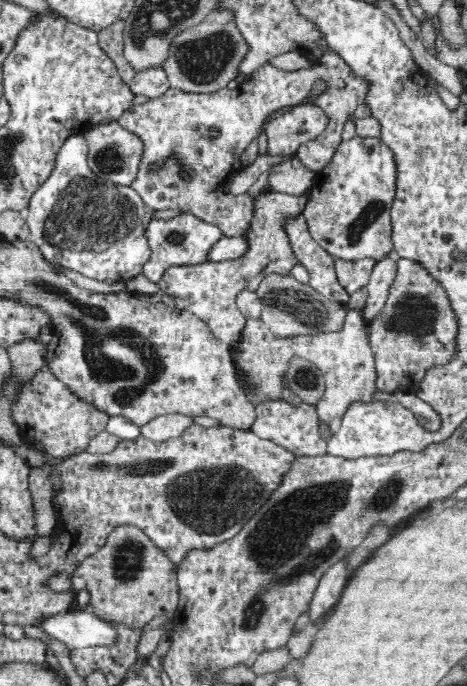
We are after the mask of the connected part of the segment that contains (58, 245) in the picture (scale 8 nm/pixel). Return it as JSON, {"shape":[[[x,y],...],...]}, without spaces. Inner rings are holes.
{"shape":[[[72,135],[61,143],[56,152],[57,162],[48,181],[42,182],[34,192],[26,212],[29,241],[34,242],[44,258],[53,266],[76,270],[88,278],[106,282],[126,281],[143,272],[143,266],[151,257],[145,231],[149,215],[156,210],[148,209],[142,198],[131,186],[118,185],[118,190],[106,188],[108,181],[92,173],[87,162],[88,141],[84,135]]]}

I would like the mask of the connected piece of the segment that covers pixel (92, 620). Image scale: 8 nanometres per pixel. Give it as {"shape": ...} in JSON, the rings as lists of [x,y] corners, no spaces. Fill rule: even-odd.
{"shape":[[[69,609],[54,616],[40,616],[36,626],[66,644],[68,649],[106,647],[119,640],[118,633],[108,623],[101,621],[88,610],[72,612]]]}

